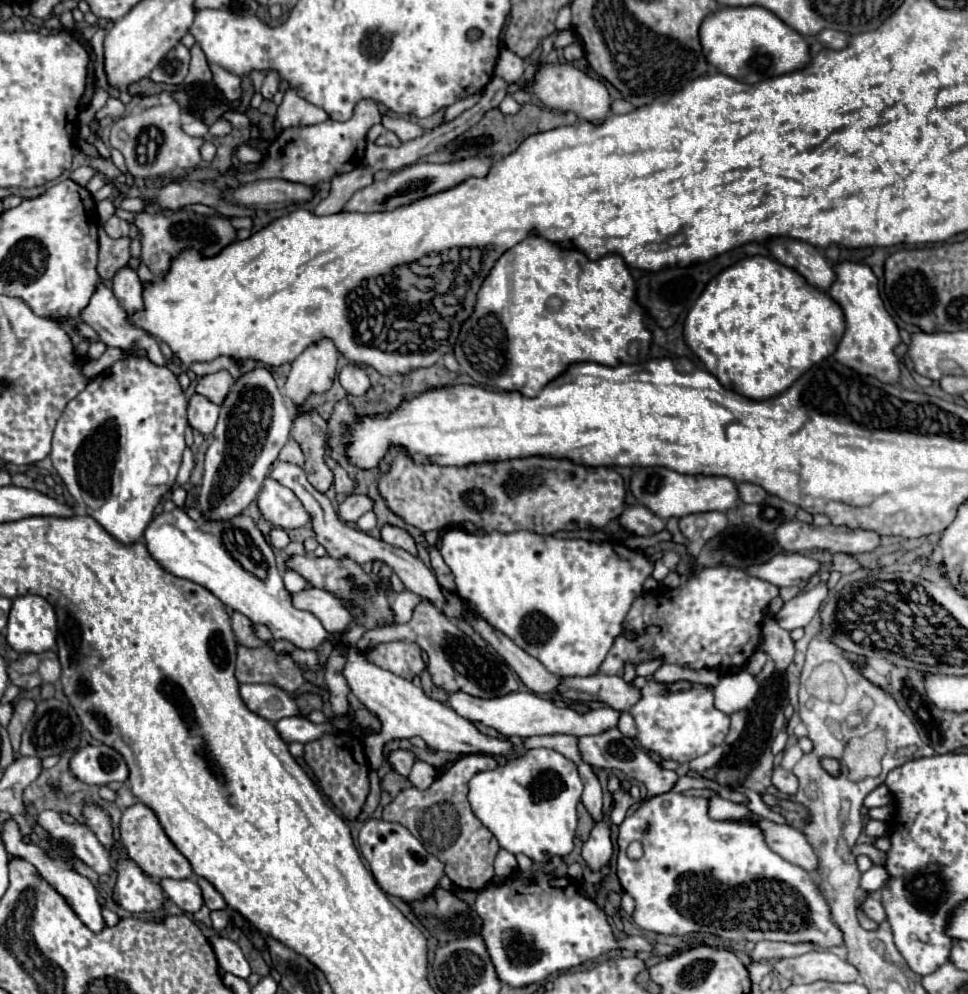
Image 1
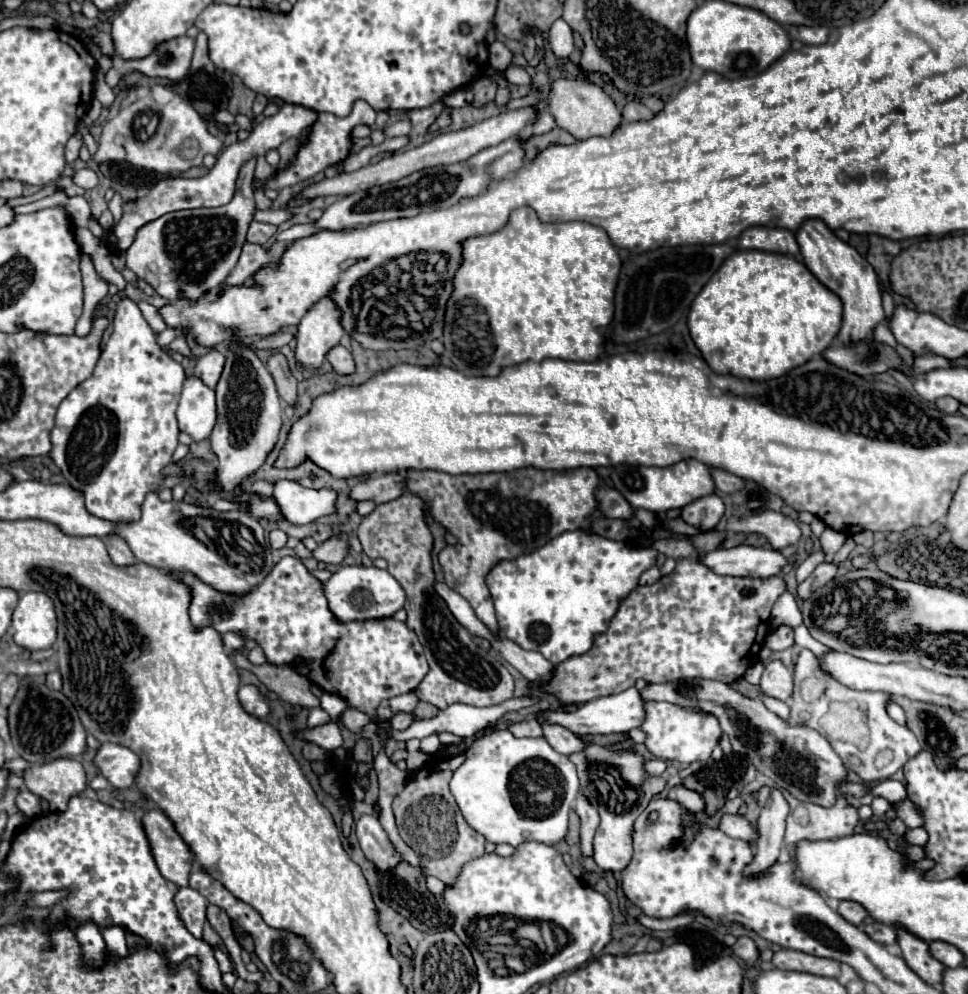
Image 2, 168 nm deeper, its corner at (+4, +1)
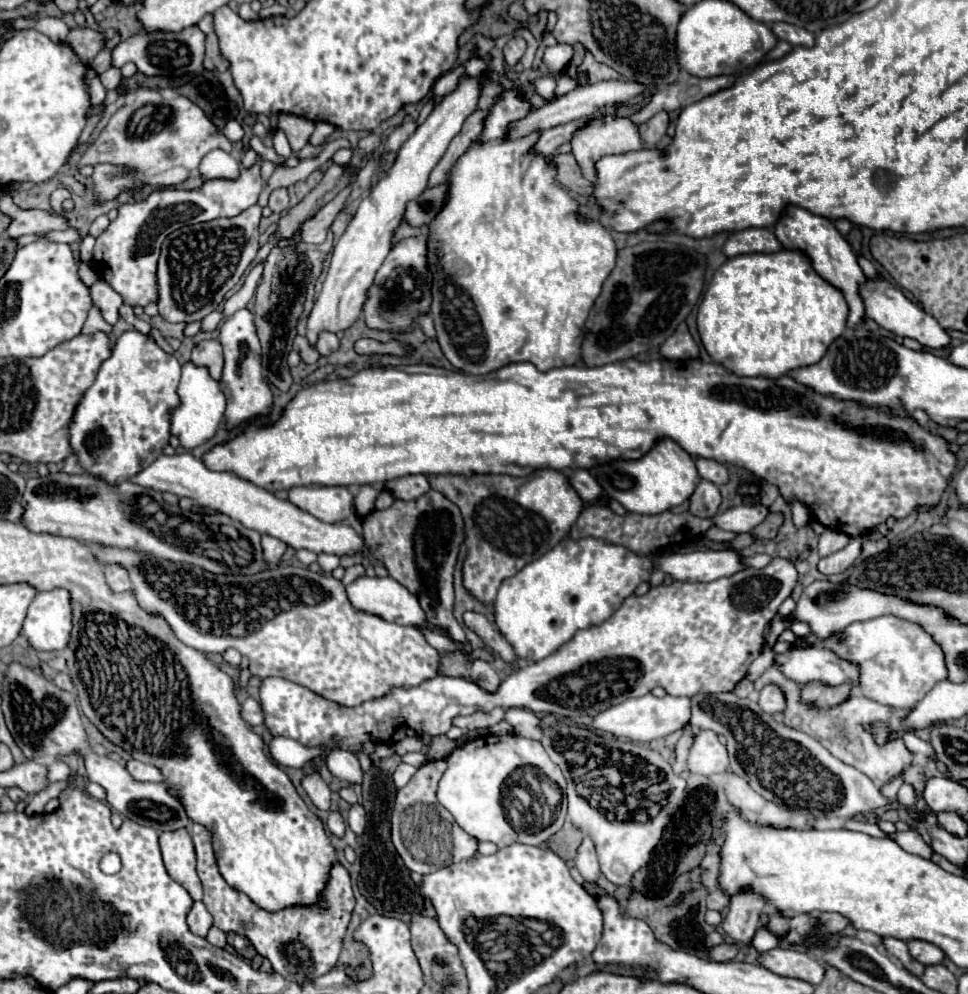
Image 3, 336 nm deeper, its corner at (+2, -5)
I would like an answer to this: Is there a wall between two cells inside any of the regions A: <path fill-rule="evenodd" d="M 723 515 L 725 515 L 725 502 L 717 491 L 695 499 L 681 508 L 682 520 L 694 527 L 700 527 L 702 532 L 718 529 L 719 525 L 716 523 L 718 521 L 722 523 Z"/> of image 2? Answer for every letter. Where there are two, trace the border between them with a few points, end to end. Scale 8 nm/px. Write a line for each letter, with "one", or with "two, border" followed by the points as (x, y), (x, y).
A: one

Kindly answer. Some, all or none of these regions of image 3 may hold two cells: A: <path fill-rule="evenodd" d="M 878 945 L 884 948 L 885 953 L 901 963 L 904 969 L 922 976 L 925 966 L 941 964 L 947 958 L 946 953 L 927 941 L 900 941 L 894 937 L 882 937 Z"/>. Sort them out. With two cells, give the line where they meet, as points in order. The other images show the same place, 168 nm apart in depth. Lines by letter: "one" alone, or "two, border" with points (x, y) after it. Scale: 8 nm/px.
A: two, border (907, 942), (909, 952), (924, 966)

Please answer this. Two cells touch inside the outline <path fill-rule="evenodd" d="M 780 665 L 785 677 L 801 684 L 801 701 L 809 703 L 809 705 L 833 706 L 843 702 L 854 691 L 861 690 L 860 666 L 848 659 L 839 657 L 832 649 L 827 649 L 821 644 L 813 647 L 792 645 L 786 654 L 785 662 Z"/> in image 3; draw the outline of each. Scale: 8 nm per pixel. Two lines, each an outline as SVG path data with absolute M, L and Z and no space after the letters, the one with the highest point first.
M817 645L813 647L793 646L786 654L785 662L781 665L782 673L790 680L794 680L801 686L808 683L821 683L829 687L840 687L840 685L851 685L854 691L861 690L860 666L857 663L839 657L832 649Z
M813 682L804 684L801 688L801 701L819 707L828 707L839 704L854 693L851 685L829 687L829 685Z

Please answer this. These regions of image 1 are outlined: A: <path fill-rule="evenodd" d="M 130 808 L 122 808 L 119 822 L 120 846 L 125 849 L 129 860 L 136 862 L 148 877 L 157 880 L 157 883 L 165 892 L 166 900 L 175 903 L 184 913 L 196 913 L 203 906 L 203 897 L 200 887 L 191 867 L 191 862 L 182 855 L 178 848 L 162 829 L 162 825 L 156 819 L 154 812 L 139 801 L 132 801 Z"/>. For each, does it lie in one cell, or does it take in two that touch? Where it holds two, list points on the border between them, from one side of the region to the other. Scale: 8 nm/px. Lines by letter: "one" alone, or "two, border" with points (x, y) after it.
A: two, border (193, 878), (161, 877), (157, 880)

